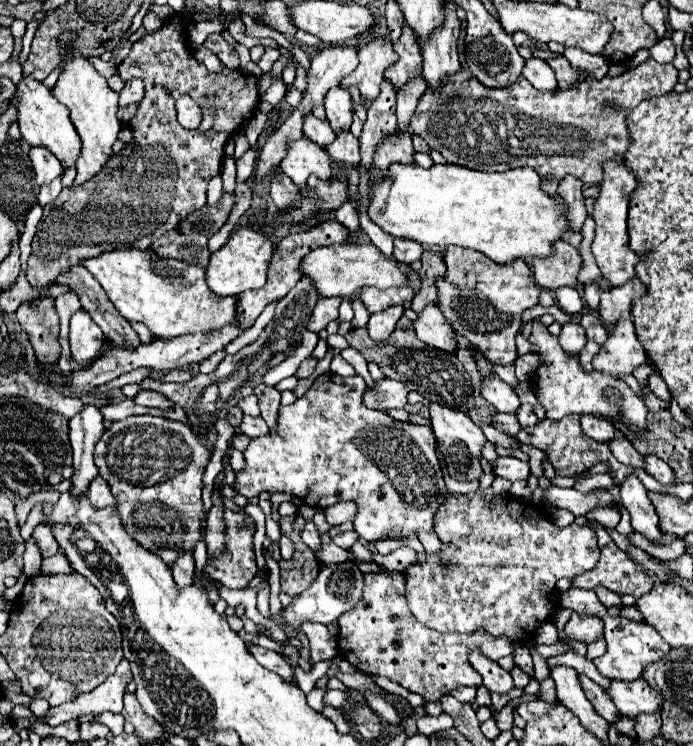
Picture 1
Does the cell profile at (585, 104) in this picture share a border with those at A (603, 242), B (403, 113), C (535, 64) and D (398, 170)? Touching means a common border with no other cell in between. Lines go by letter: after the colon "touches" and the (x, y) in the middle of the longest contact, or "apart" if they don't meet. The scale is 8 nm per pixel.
A: touches (603, 169)
B: touches (415, 109)
C: touches (535, 87)
D: touches (497, 171)

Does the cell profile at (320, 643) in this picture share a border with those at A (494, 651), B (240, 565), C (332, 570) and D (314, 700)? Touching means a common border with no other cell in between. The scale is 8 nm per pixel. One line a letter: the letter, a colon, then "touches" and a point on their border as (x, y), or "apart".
A: touches (336, 645)
B: apart
C: touches (312, 621)
D: apart

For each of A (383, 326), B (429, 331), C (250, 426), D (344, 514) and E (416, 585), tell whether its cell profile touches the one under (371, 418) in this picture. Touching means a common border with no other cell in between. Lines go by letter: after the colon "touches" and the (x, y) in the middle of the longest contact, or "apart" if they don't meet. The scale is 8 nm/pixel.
A: apart
B: apart
C: touches (259, 436)
D: touches (351, 502)
E: touches (437, 509)

